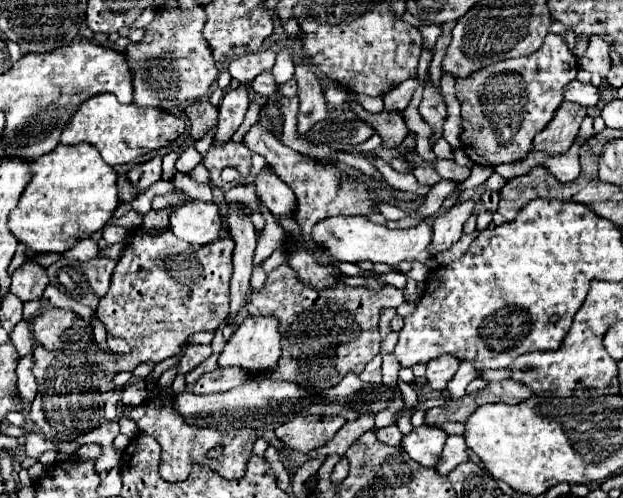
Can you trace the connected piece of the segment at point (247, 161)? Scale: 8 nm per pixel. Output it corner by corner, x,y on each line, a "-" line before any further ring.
227,140
223,144
213,144
205,158
203,158
205,168
211,172
211,180
213,180
213,164
229,164
235,166
241,176
249,176
251,174
251,150
241,142
235,140

